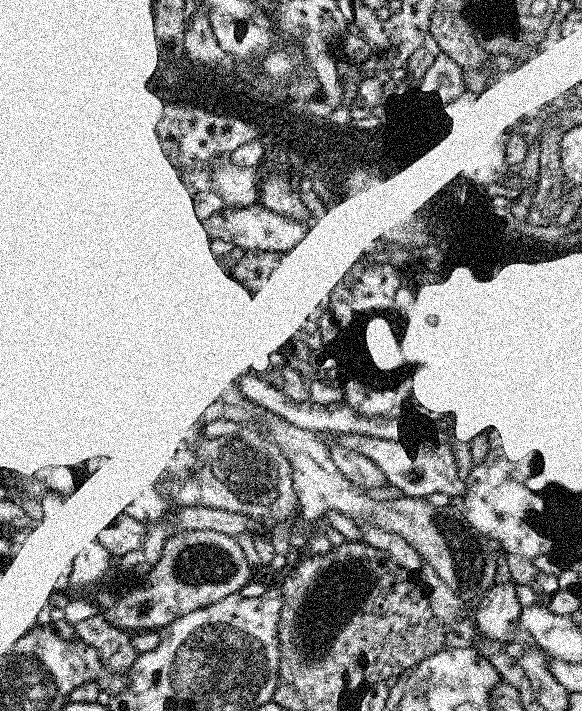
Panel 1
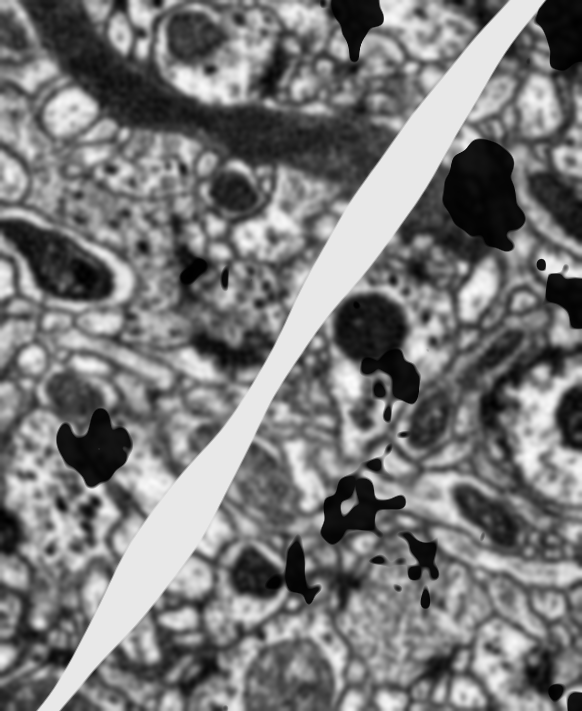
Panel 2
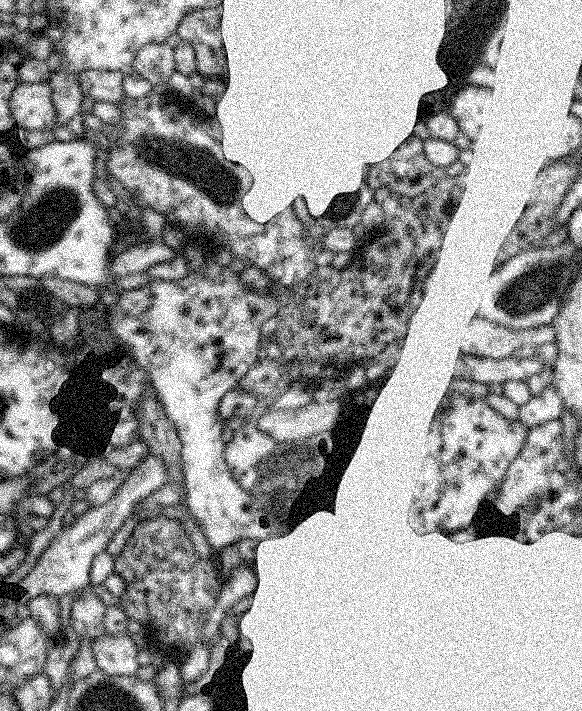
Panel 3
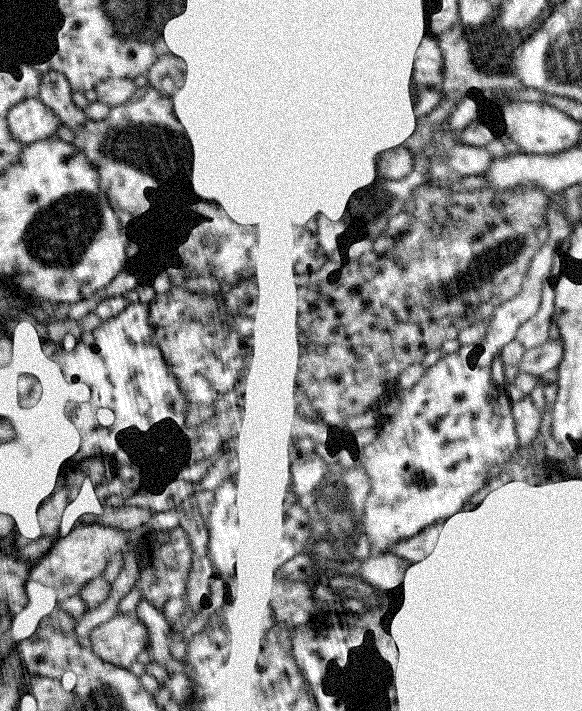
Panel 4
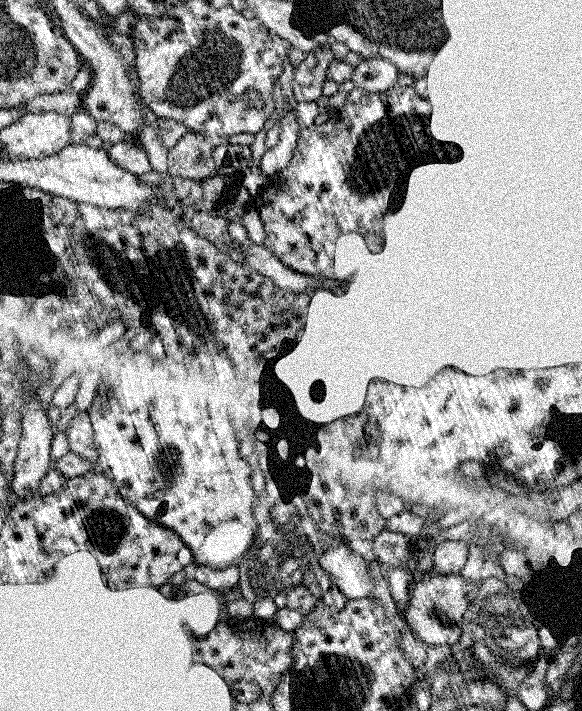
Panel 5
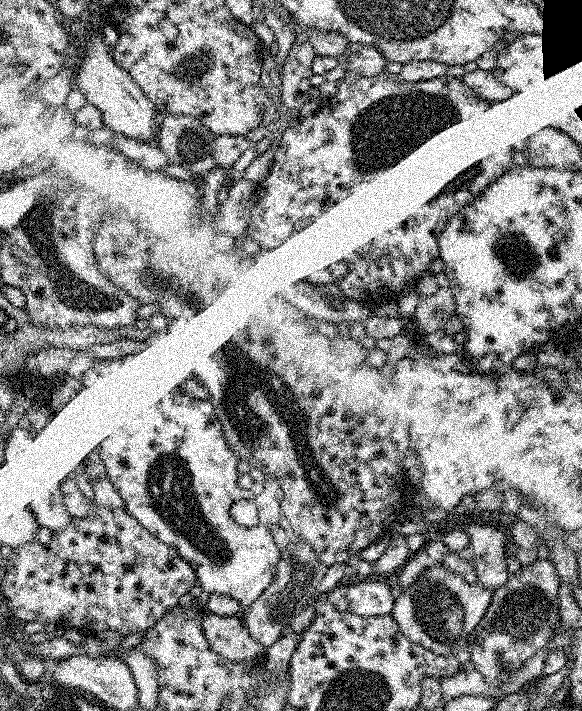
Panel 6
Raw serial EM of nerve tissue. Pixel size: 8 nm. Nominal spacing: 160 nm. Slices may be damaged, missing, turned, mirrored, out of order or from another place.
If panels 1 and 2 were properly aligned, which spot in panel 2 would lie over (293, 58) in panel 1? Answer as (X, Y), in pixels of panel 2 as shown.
(232, 60)

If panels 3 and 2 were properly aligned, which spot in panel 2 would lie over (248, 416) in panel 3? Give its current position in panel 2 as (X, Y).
(310, 432)

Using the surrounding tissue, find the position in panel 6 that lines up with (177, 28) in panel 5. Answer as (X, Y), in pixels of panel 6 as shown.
(171, 18)

